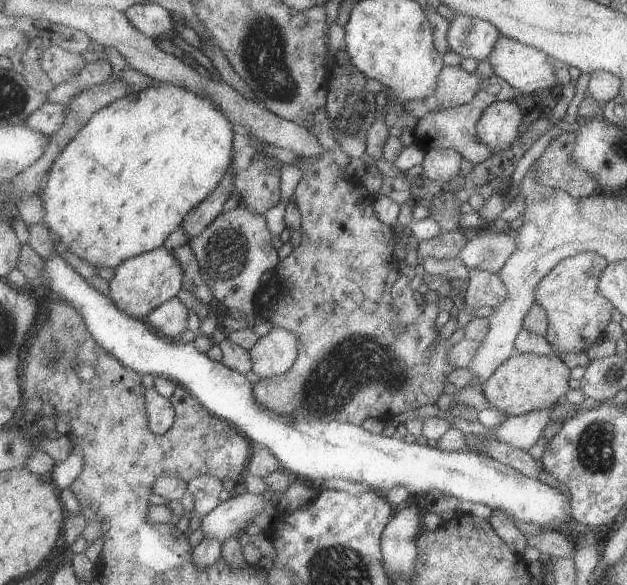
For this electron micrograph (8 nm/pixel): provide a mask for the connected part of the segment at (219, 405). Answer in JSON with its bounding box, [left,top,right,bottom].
[43,253,574,534]

